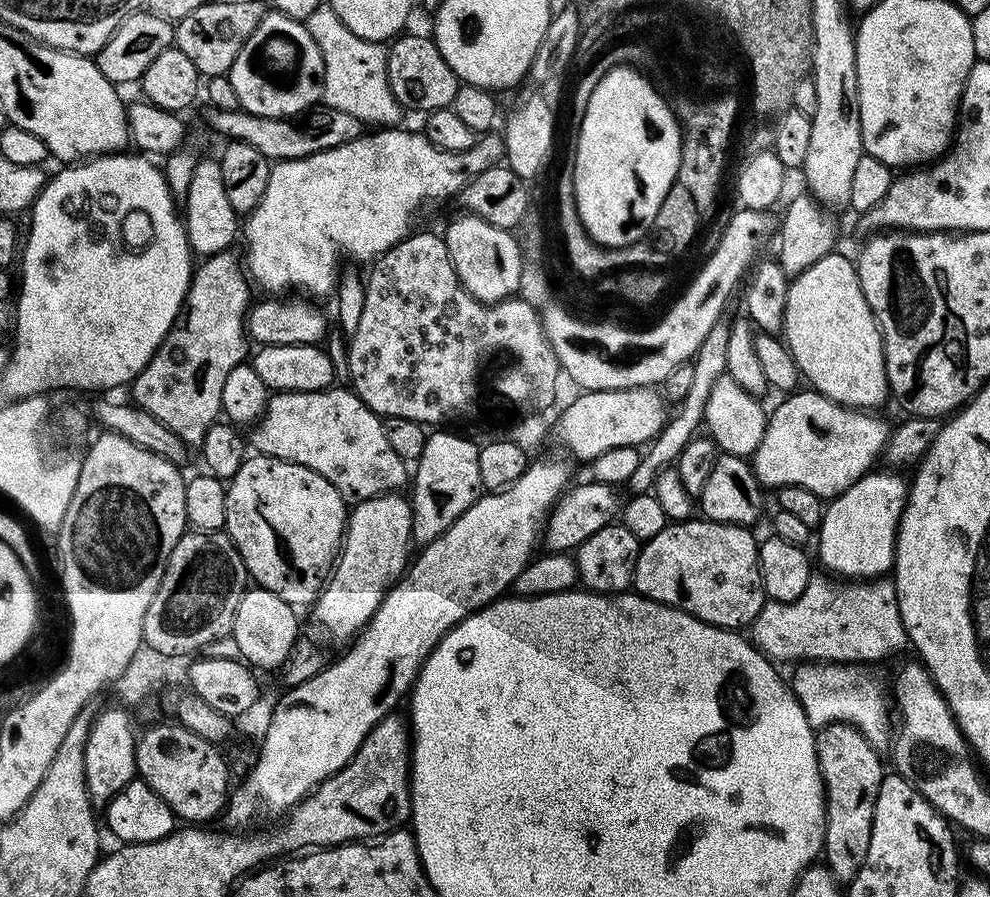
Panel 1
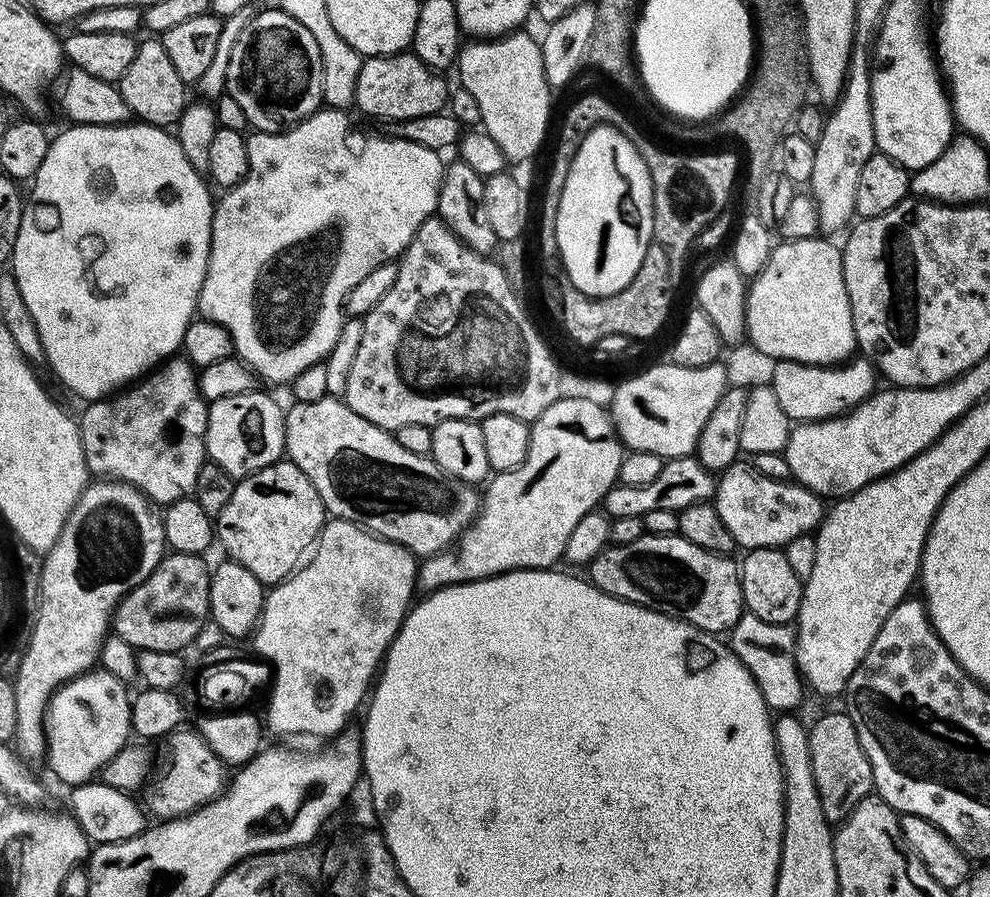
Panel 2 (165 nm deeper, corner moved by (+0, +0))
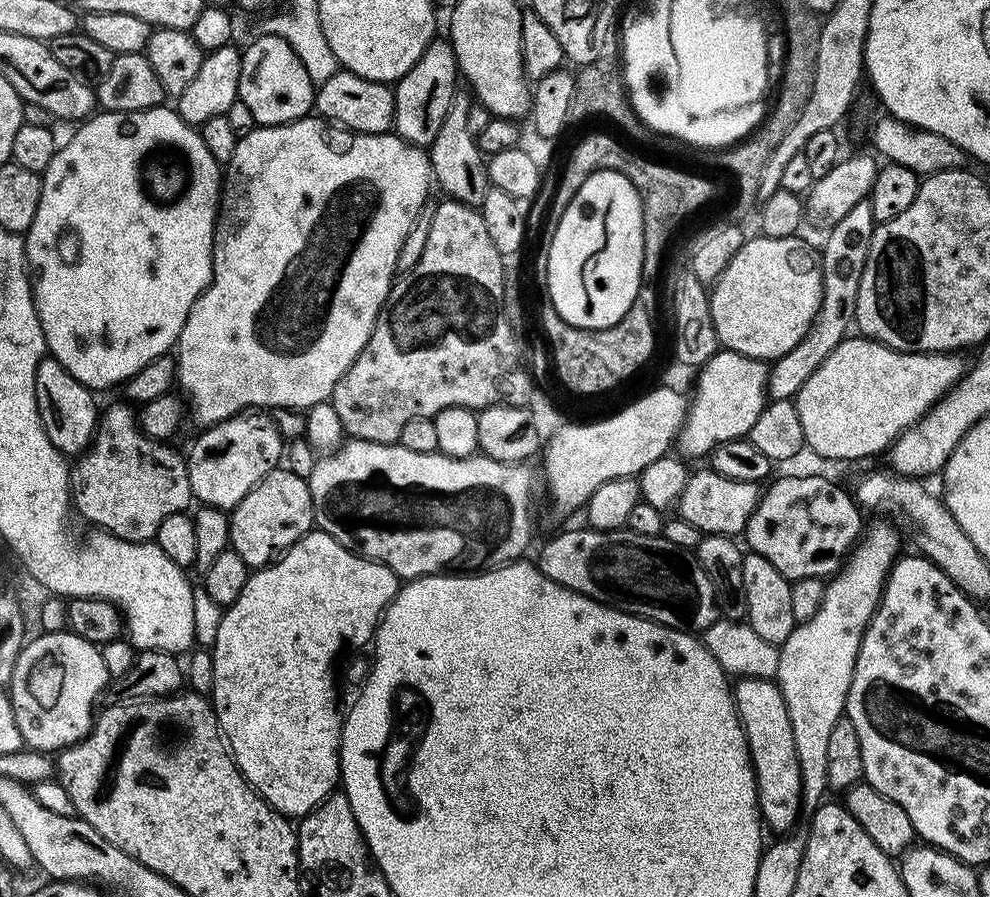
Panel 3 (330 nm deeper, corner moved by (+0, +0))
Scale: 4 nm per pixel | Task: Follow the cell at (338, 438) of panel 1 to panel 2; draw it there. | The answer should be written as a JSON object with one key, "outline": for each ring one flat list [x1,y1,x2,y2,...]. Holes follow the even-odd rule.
{"outline":[[326,395,318,402,293,403,284,417,287,459,314,482,325,513,338,520,354,522,383,540,400,544,417,558,427,558,449,548,480,515,481,493,465,480,449,479,428,456,410,454,410,450,398,446,393,433,374,426,374,422,366,422,366,418,354,414,343,399,336,397,335,400,334,396]]}

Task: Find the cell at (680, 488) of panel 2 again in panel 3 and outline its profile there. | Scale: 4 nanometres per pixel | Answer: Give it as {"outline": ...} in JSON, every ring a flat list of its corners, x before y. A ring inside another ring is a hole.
{"outline":[[708,466,703,468,701,472,693,471,689,475,680,499,674,505,675,511,680,511,677,512,679,519,690,522,690,526,694,526,702,534,739,537,748,525,750,514,754,514,756,503,760,501,761,485,724,477]]}

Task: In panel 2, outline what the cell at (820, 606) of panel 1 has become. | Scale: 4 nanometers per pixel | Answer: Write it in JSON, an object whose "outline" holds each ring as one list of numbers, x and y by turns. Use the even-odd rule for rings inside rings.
{"outline":[[745,611,732,627,730,647,742,666,750,670,754,682,758,682,769,709,788,714,803,702,806,685,796,666,796,634,789,625,762,622,762,618],[752,648,761,648,764,652,752,652]]}

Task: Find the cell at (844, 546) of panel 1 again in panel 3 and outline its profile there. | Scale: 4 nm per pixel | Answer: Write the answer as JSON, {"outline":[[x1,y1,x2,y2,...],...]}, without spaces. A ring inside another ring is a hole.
{"outline":[[872,528,869,532,867,529,845,559,844,567,825,583,822,606,818,606,818,614,814,614,814,618,809,620,799,621,790,638,786,638,786,642,780,648,778,670,774,679,779,684,780,693,786,702,794,736,830,737,835,724,845,715,848,691,854,678,854,666,864,631,867,630,876,609,880,607,880,595,884,592,884,584,901,552,900,536,894,529]]}

